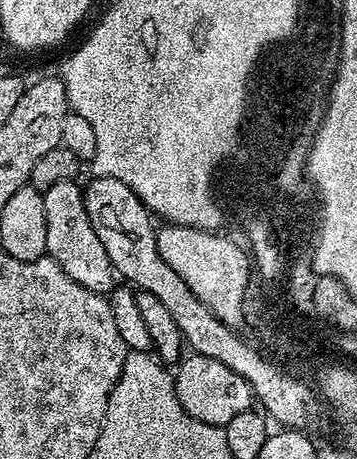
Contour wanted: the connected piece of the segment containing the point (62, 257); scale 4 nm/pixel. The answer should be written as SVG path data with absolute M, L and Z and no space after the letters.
M58 187L44 190L43 212L47 215L47 247L45 252L51 260L59 263L63 275L67 279L75 279L79 287L87 287L87 291L108 295L115 288L115 270L107 259L107 251L103 251L103 243L99 243L99 235L95 235L95 227L91 227L91 219L87 219L85 194L80 188Z

